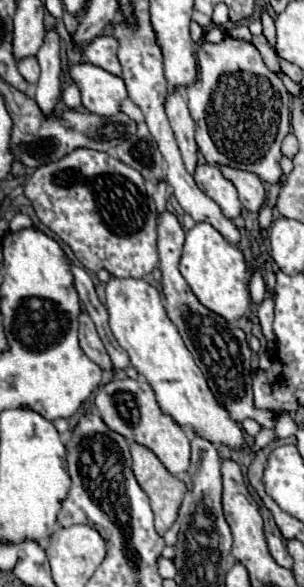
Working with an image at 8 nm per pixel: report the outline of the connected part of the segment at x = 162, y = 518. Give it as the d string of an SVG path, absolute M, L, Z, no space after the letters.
M130 442L130 452L134 460L134 476L150 498L150 506L156 518L156 532L164 536L164 532L176 522L178 506L186 486L176 476L172 476L156 458L156 454L146 446Z

